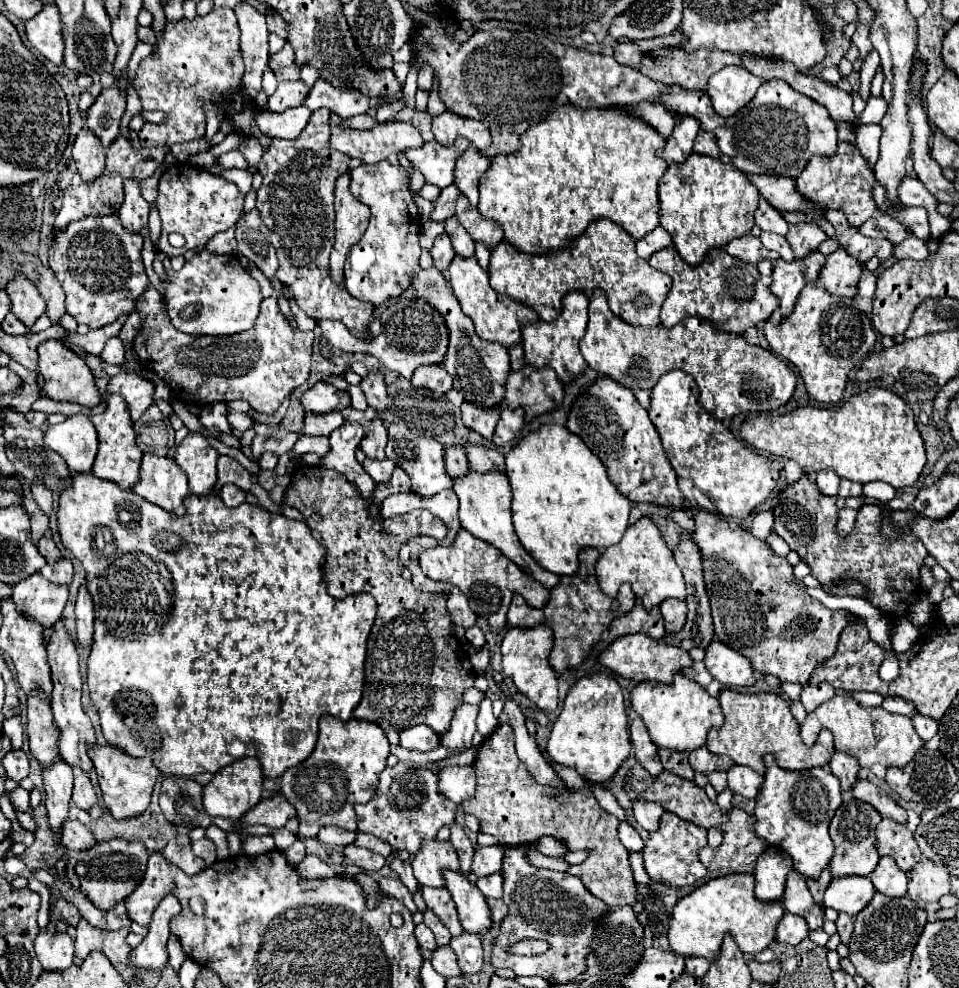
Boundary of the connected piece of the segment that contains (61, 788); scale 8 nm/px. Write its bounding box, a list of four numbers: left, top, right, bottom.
[42,760,72,842]

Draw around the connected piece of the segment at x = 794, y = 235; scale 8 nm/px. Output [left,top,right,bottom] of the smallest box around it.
[786,222,828,258]

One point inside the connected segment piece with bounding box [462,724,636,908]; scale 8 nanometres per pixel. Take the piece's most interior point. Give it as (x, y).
(509, 804)

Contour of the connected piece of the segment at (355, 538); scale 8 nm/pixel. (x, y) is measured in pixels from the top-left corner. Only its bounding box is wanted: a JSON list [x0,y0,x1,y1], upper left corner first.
[284,466,476,734]

